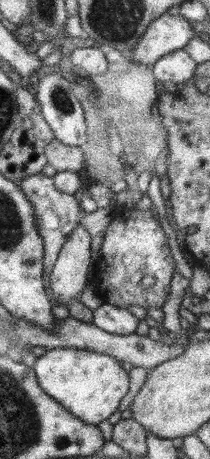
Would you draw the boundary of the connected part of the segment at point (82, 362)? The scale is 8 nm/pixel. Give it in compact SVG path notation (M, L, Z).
M74 348L47 350L32 367L41 389L57 404L89 425L97 426L118 411L129 390L129 375L113 357Z

